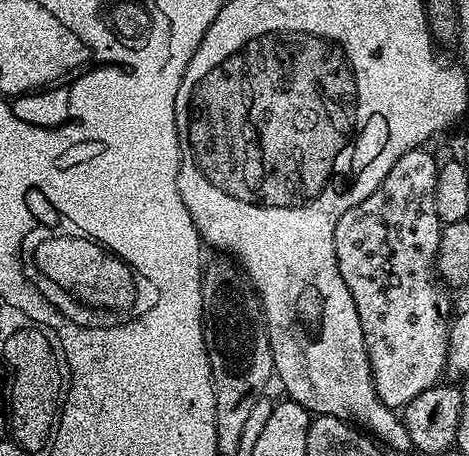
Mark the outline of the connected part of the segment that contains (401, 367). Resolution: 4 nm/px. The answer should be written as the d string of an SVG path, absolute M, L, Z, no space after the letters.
M430 149L405 152L405 156L389 168L389 176L381 180L377 192L349 208L349 212L337 220L335 229L335 251L341 280L345 280L353 296L353 304L357 304L375 391L383 403L392 408L404 408L419 393L434 387L438 378L444 377L447 364L449 322L439 311L444 287L433 265L439 253L441 231L435 207L439 168Z

